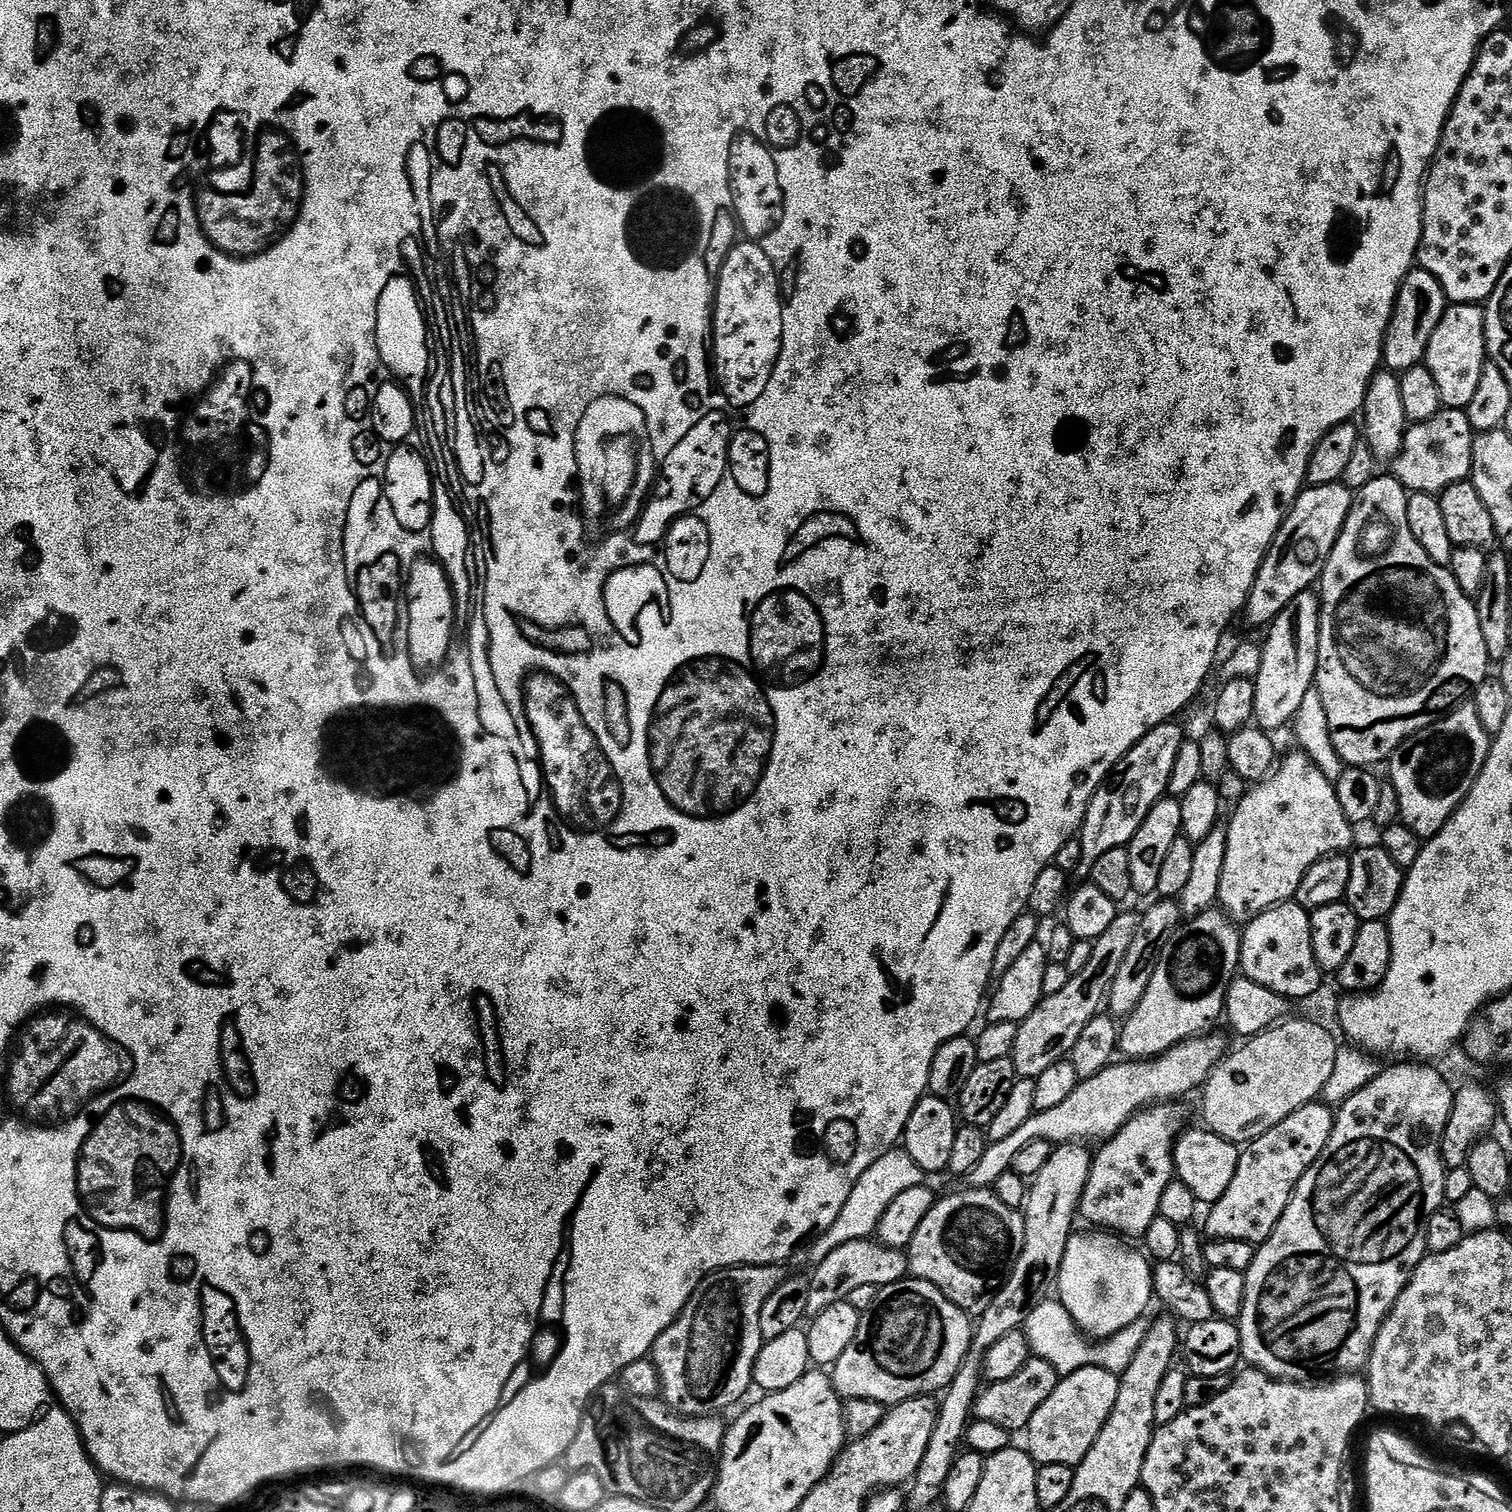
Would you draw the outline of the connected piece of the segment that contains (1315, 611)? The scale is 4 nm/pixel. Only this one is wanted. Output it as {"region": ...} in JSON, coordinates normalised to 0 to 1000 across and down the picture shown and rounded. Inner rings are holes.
{"region":[[[866,390],[858,393],[845,409],[838,413],[839,421],[835,423],[833,432],[835,440],[831,446],[831,463],[829,470],[832,472],[833,481],[836,483],[849,481],[855,478],[858,472],[858,467],[861,467],[861,462],[864,462],[864,456],[866,456],[870,451],[872,440],[872,422],[873,421],[873,395]]]}

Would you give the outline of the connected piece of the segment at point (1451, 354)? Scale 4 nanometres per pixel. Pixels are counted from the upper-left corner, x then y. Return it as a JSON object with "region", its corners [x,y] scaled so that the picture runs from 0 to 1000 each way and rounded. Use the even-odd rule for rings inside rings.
{"region":[[[960,201],[954,208],[946,229],[943,240],[948,253],[951,253],[951,261],[954,261],[954,268],[956,270],[970,271],[978,258],[978,252],[983,240],[981,229],[981,204],[978,201]]]}

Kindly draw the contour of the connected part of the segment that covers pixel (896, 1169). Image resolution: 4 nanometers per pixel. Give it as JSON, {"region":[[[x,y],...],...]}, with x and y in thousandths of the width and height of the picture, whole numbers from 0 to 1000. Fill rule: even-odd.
{"region":[[[593,758],[590,761],[583,763],[583,766],[581,766],[581,769],[578,769],[578,771],[575,771],[575,774],[570,776],[570,779],[567,779],[565,787],[562,787],[562,792],[560,792],[560,798],[557,798],[557,803],[552,806],[552,811],[542,815],[536,821],[538,823],[534,828],[535,837],[542,836],[549,829],[552,829],[554,824],[560,824],[560,821],[575,819],[582,810],[583,803],[586,803],[586,798],[589,798],[589,795],[591,795],[594,790],[612,782],[612,780],[612,776],[597,759]]]}

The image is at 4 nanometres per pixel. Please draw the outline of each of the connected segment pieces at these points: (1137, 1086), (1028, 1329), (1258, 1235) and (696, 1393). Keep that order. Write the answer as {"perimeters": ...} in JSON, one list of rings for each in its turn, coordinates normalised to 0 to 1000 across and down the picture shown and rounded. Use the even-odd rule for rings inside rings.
{"perimeters":[[[[794,684],[787,688],[782,688],[779,692],[771,694],[764,701],[741,700],[733,704],[731,708],[718,713],[712,718],[712,720],[700,731],[695,734],[685,735],[671,750],[663,753],[663,755],[655,755],[647,768],[647,771],[642,774],[639,778],[640,785],[655,786],[663,779],[663,776],[669,774],[671,765],[679,759],[679,755],[691,754],[696,758],[711,757],[712,755],[729,755],[734,754],[742,745],[749,741],[752,735],[764,731],[765,729],[776,729],[783,726],[785,722],[793,720],[799,714],[804,704],[810,700],[813,691],[807,685]]],[[[691,858],[685,864],[676,880],[680,883],[683,897],[694,901],[694,903],[697,903],[697,906],[701,908],[702,911],[705,911],[716,905],[728,905],[739,909],[743,907],[745,903],[750,901],[750,896],[753,896],[753,890],[755,890],[760,878],[760,874],[755,872],[747,874],[747,877],[739,880],[739,882],[737,882],[734,886],[723,888],[715,881],[700,859]]],[[[868,729],[856,734],[853,739],[845,742],[845,745],[843,745],[825,757],[820,763],[819,774],[816,774],[816,782],[813,782],[813,787],[811,787],[811,790],[808,790],[808,792],[806,792],[806,795],[801,797],[798,817],[806,820],[823,820],[831,824],[835,823],[848,806],[854,792],[854,788],[857,786],[857,782],[862,778],[864,774],[872,766],[872,763],[874,763],[881,749],[882,743],[882,733],[875,729]]],[[[499,835],[493,837],[474,840],[466,845],[460,851],[456,861],[450,867],[450,871],[440,880],[433,888],[430,899],[435,906],[437,912],[437,923],[440,929],[451,937],[470,937],[476,935],[478,931],[487,929],[495,918],[498,917],[497,909],[499,901],[505,890],[504,877],[501,877],[501,872],[504,869],[504,864],[512,853],[519,847],[518,838],[513,836],[501,836]]]]}

